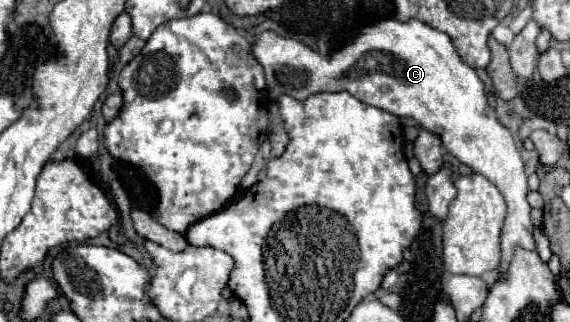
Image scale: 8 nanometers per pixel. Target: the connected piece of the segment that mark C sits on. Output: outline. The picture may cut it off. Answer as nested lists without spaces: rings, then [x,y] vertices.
[[[394,18],[364,26],[342,50],[322,58],[318,52],[300,44],[294,38],[282,38],[274,32],[264,32],[252,46],[256,60],[264,66],[270,98],[280,94],[306,98],[314,92],[346,90],[364,104],[382,108],[400,118],[414,118],[424,130],[442,140],[446,152],[470,166],[476,174],[488,178],[506,202],[506,220],[502,228],[502,262],[498,278],[506,274],[514,248],[536,250],[530,222],[530,204],[526,202],[528,184],[524,172],[522,136],[512,136],[496,118],[496,112],[486,102],[484,82],[476,70],[464,64],[452,46],[448,34],[430,28],[420,20],[398,22]]]

